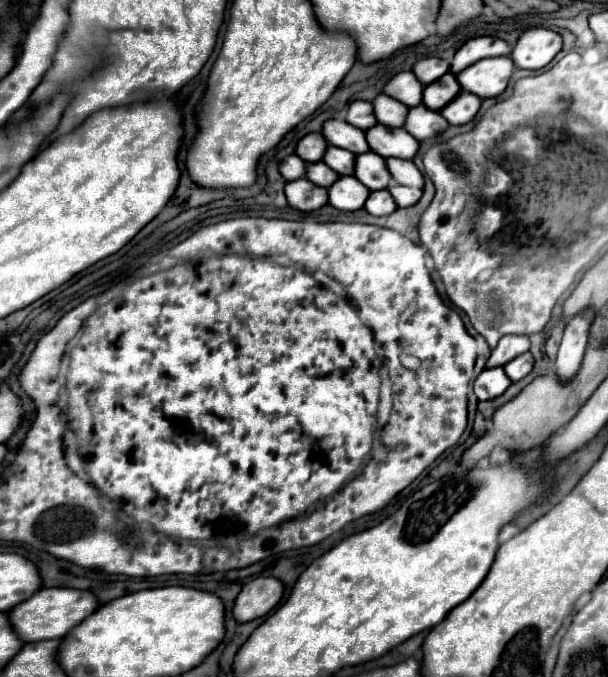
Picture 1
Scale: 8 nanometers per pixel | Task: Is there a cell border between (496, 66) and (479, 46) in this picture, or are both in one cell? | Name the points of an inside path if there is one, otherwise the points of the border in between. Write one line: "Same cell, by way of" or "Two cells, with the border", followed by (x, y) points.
Two cells, with the border (456, 76), (458, 73), (464, 72), (464, 69), (478, 63), (478, 61), (483, 61), (490, 57), (511, 56)

